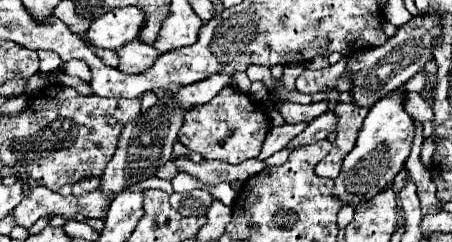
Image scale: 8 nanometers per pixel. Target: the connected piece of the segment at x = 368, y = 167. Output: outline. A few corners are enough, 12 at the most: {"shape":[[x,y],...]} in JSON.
{"shape":[[402,90],[370,108],[334,196],[358,206],[404,168]]}

